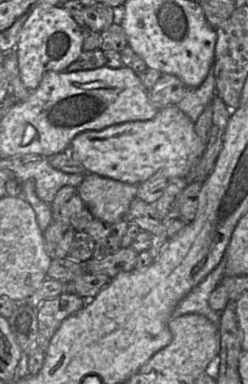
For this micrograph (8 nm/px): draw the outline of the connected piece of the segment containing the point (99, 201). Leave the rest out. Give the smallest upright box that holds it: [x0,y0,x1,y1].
[77,173,137,224]

